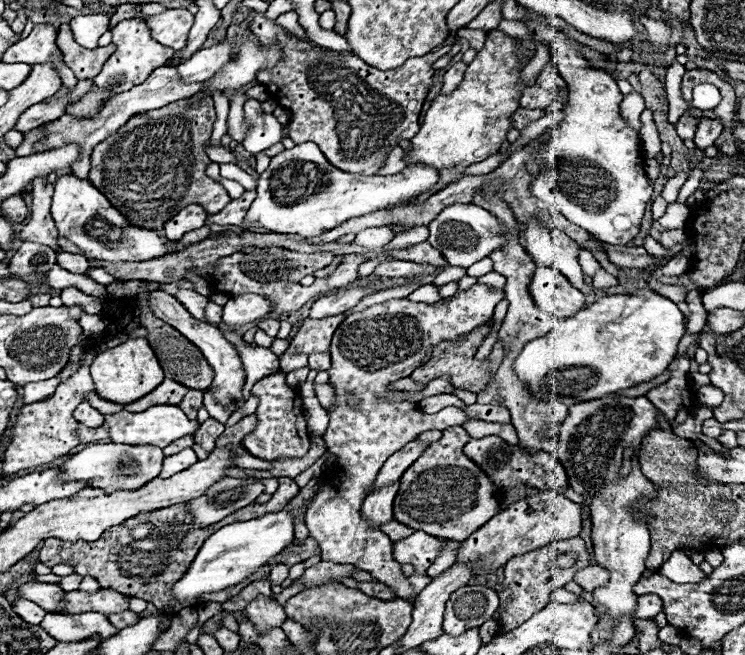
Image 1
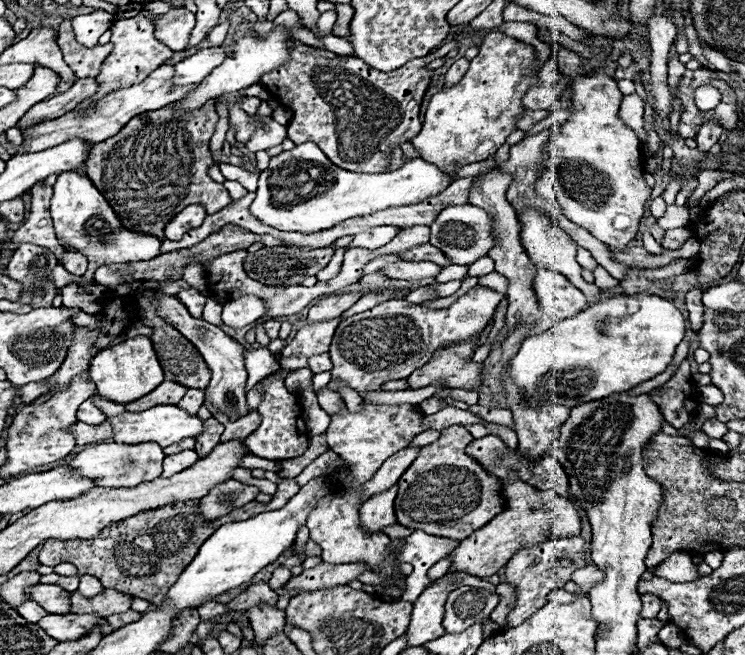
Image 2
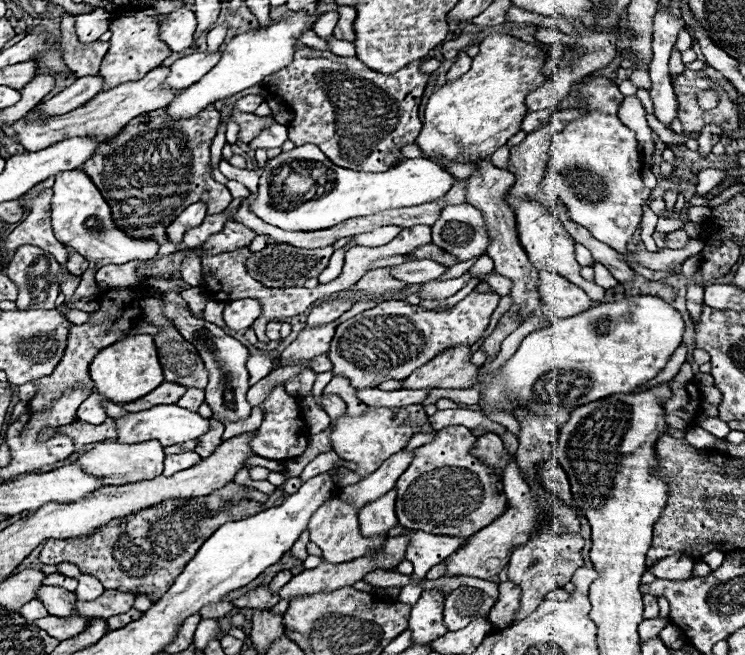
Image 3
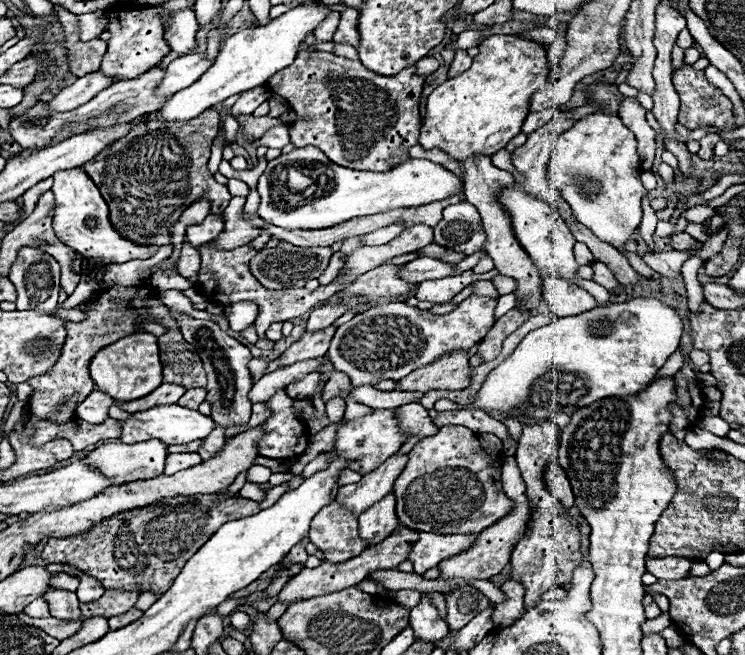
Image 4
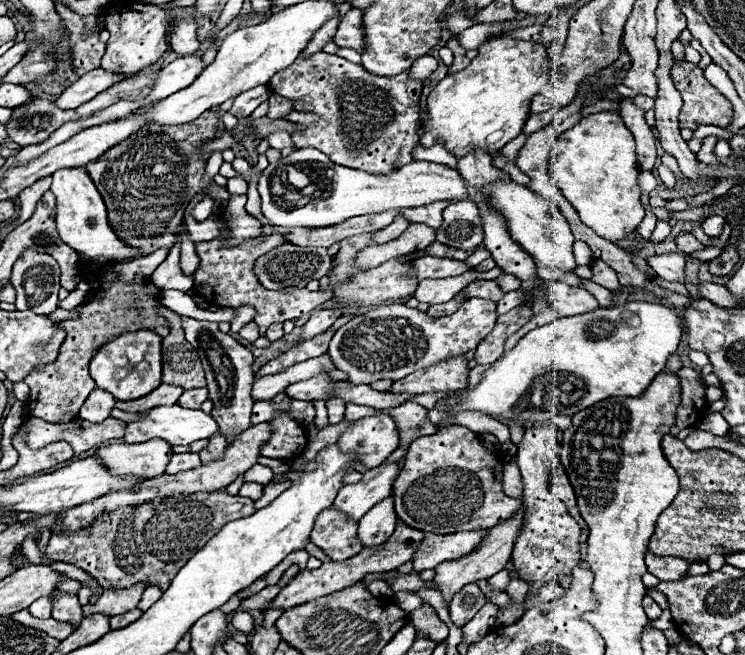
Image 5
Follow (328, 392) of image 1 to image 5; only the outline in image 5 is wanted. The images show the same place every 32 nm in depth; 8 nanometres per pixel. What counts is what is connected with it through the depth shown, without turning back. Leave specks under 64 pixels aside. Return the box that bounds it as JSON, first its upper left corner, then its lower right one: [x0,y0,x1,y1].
[326,400,346,424]

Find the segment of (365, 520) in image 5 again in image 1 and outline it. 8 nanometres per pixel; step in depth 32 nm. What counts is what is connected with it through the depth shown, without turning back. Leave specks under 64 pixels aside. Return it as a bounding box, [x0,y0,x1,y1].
[362,482,398,528]

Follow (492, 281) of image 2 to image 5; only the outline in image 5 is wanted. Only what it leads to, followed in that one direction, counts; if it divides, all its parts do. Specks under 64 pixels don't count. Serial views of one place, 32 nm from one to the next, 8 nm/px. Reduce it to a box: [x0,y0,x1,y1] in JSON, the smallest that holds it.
[495,274,521,293]

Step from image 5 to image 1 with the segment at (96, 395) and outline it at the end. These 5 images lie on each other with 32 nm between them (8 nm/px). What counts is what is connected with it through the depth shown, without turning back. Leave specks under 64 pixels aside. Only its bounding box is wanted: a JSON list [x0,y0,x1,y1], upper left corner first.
[74,402,104,428]

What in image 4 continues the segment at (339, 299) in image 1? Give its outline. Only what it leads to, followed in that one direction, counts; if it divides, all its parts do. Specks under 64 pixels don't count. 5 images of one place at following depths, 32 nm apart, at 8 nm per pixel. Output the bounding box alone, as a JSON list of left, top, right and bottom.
[306,304,350,334]

